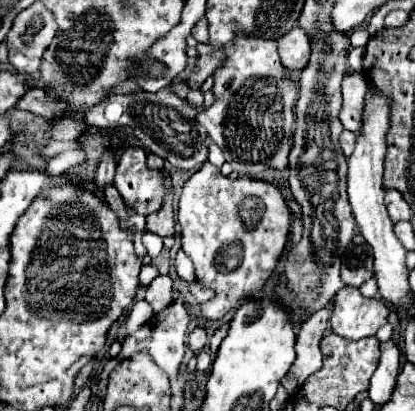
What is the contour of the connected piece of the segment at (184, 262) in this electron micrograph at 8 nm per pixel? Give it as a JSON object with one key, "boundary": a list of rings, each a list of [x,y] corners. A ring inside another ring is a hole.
{"boundary":[[[181,250],[175,258],[175,268],[177,268],[177,274],[185,280],[185,282],[193,282],[195,280],[195,268],[193,268],[193,262],[189,260],[189,256],[185,256]]]}

